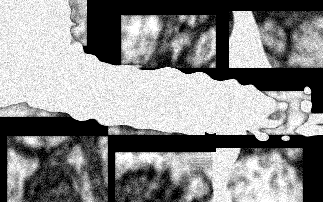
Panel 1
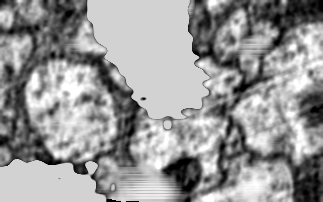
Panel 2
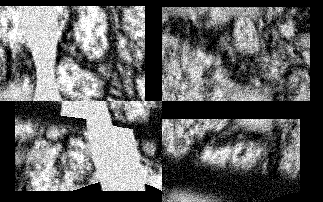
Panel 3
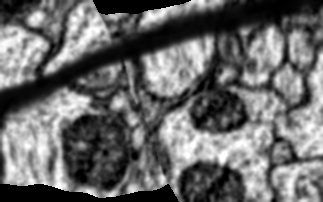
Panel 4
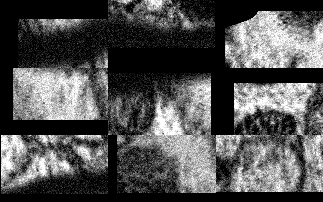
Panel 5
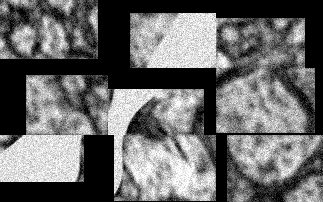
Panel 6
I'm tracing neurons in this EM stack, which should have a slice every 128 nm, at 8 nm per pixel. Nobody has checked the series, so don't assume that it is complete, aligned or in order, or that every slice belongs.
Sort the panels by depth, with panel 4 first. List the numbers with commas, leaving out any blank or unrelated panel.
4, 5, 1, 6, 2, 3

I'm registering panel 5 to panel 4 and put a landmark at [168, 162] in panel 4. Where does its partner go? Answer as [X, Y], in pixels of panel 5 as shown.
[306, 109]

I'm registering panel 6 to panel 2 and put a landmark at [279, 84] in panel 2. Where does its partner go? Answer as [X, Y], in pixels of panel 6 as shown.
[45, 103]

